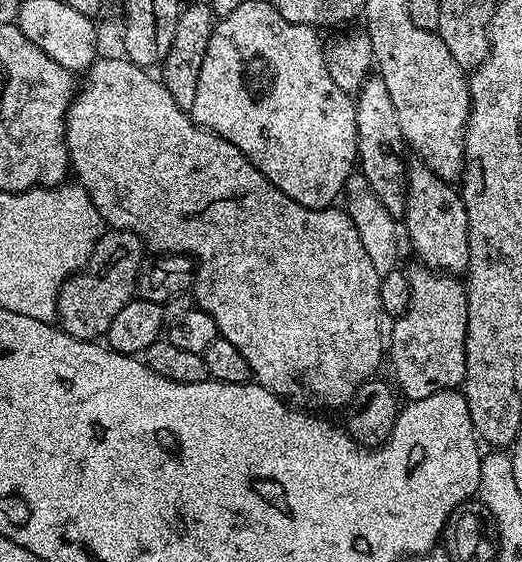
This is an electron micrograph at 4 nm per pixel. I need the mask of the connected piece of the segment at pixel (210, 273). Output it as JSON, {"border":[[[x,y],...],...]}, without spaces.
{"border":[[[106,56],[95,59],[85,73],[80,87],[74,93],[74,101],[66,113],[66,152],[68,164],[81,184],[92,198],[96,210],[100,210],[103,221],[111,229],[123,232],[135,232],[142,239],[147,249],[155,248],[158,254],[181,254],[191,257],[196,265],[192,295],[194,303],[208,313],[212,322],[216,322],[221,339],[232,342],[240,354],[244,354],[250,367],[250,375],[261,386],[277,396],[279,400],[299,410],[322,410],[318,408],[342,408],[349,405],[356,390],[366,380],[375,375],[378,367],[384,364],[384,328],[378,325],[378,316],[383,315],[380,306],[380,277],[376,266],[364,251],[364,242],[360,242],[360,233],[352,222],[349,212],[338,206],[329,208],[309,208],[300,206],[288,194],[284,194],[232,142],[220,138],[214,132],[201,128],[189,111],[176,106],[172,94],[162,85],[157,75],[151,74],[139,64],[118,56]]]}

